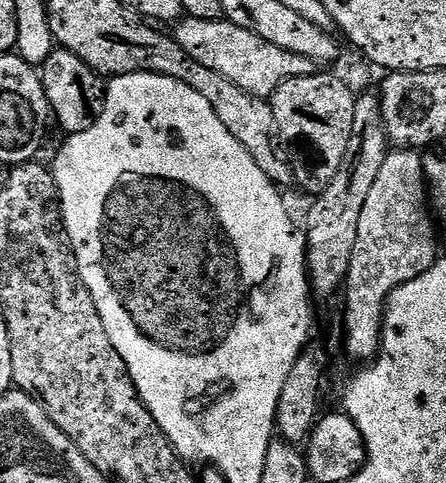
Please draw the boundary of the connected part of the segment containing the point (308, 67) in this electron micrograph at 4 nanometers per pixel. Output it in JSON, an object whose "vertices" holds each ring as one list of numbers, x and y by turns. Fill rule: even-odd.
{"vertices":[[186,17,174,27,173,37,191,59,223,74,245,93,261,99,272,97,274,90,291,77,313,76,319,70,319,66,309,58,267,43,258,35,251,34,249,30,243,30,224,18,199,20]]}

